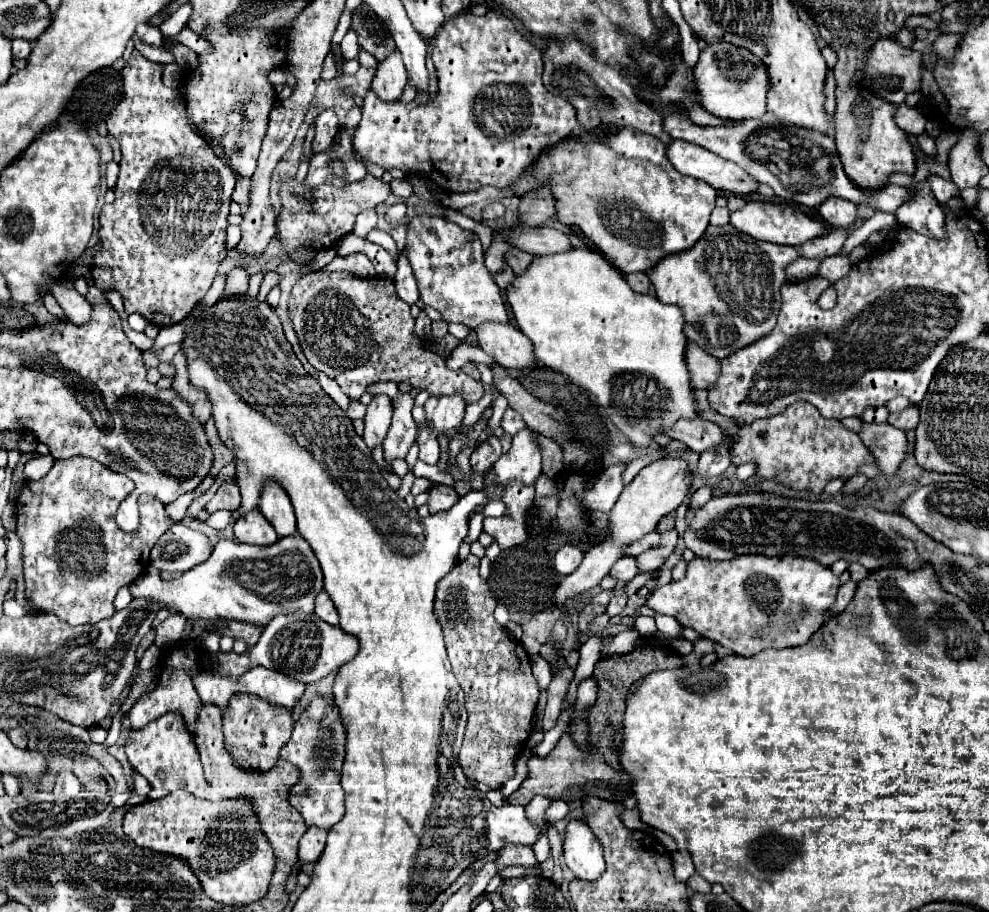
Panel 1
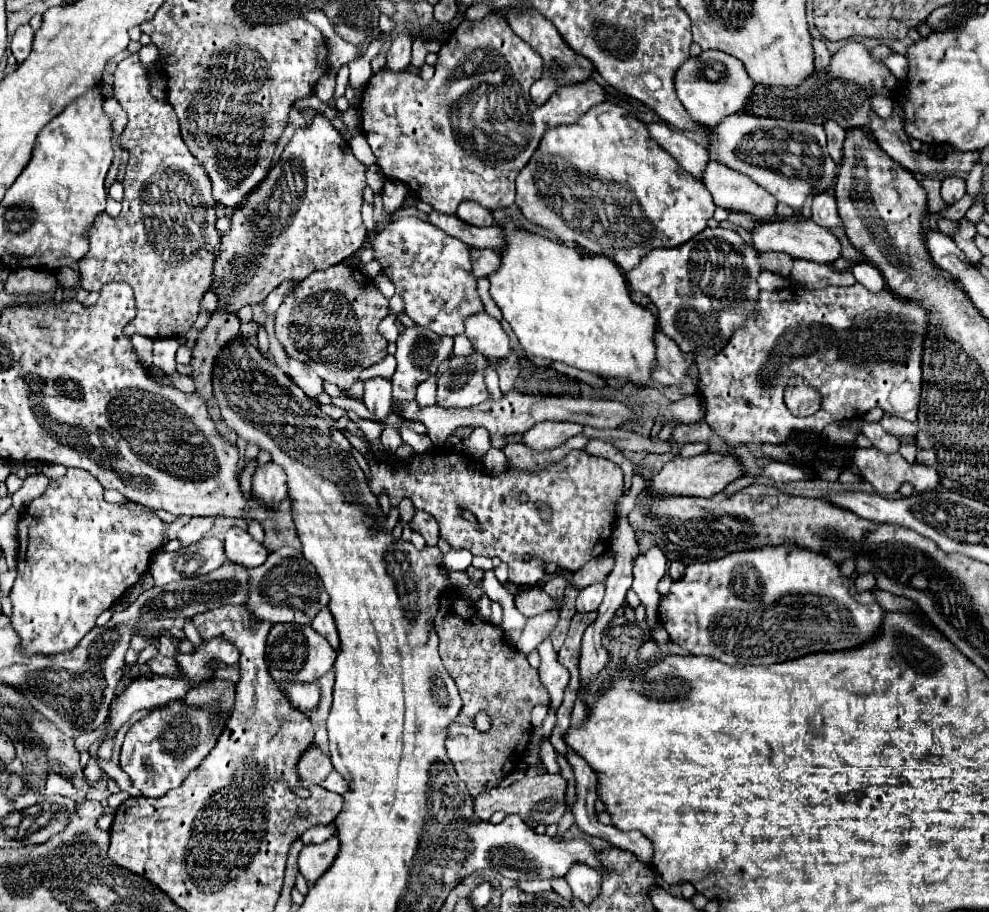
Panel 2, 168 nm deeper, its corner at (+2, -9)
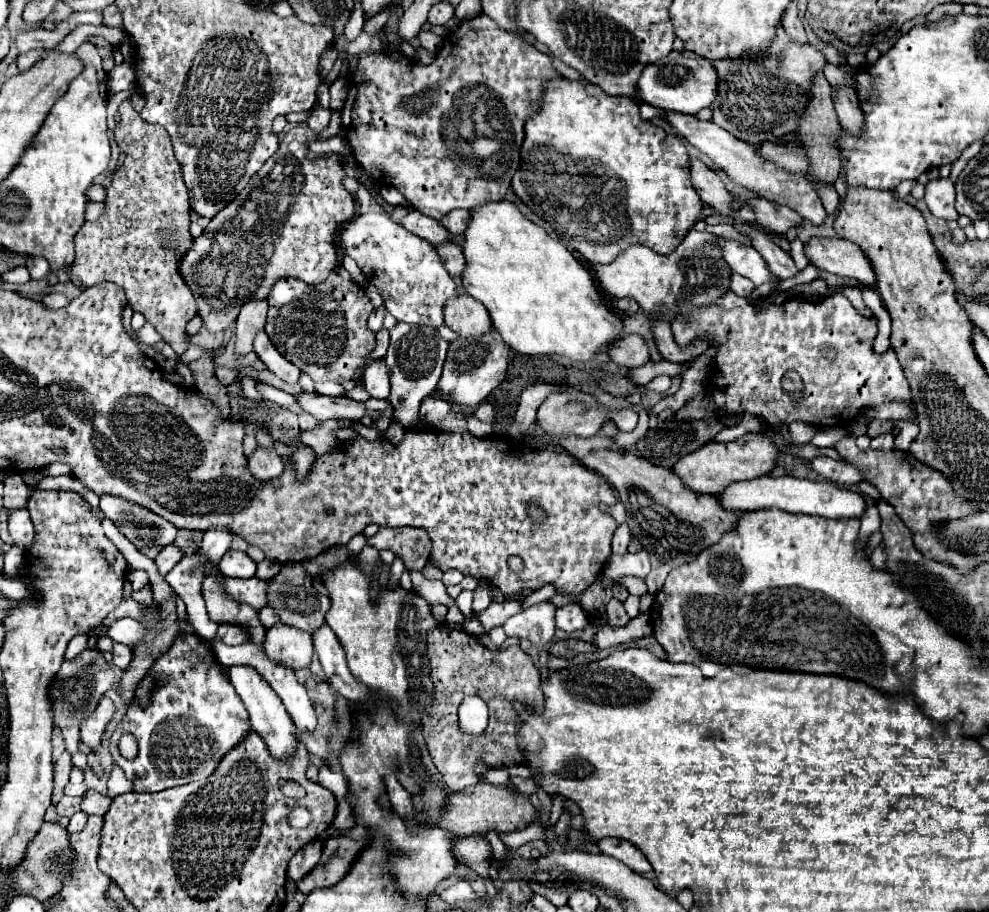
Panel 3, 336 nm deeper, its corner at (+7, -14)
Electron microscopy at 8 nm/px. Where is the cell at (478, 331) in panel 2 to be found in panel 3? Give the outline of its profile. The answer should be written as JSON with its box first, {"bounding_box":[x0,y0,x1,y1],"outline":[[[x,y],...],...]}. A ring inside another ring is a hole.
{"bounding_box":[444,294,492,338],"outline":[[[460,294],[444,304],[444,324],[464,338],[478,338],[492,326],[486,308],[470,294]]]}

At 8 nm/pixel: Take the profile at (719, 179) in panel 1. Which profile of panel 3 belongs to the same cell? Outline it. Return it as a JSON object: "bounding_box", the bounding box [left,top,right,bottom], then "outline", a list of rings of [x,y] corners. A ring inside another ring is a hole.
{"bounding_box":[748,198,802,236],"outline":[[[752,198],[748,204],[752,204],[756,210],[756,224],[770,234],[784,236],[790,228],[798,228],[802,224],[802,216],[788,206],[778,206],[764,198]]]}

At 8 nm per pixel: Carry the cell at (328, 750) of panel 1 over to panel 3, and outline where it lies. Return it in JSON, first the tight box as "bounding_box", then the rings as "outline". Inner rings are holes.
{"bounding_box":[288,840,322,882],"outline":[[[318,840],[298,850],[288,864],[288,880],[300,882],[306,874],[310,874],[316,868],[316,864],[320,862],[320,856],[322,856],[322,844]]]}

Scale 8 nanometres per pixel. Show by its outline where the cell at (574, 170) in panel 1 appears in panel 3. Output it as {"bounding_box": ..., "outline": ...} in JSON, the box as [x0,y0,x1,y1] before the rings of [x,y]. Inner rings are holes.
{"bounding_box":[512,78,702,264],"outline":[[[550,78],[544,82],[540,108],[526,120],[524,142],[520,148],[520,166],[512,178],[512,188],[520,196],[520,200],[526,206],[530,206],[534,214],[544,218],[554,228],[554,232],[566,246],[582,254],[590,264],[600,264],[600,262],[604,264],[604,262],[612,262],[622,250],[626,250],[632,244],[644,244],[658,254],[670,254],[672,250],[676,250],[676,246],[684,240],[686,232],[692,228],[696,216],[702,210],[702,200],[690,182],[688,168],[690,168],[690,156],[688,156],[684,142],[674,134],[674,130],[656,126],[650,120],[642,120],[638,112],[638,104],[632,98],[610,96],[604,90],[600,90],[596,84],[588,84],[588,82],[584,84],[578,80],[568,80],[568,78]]]}

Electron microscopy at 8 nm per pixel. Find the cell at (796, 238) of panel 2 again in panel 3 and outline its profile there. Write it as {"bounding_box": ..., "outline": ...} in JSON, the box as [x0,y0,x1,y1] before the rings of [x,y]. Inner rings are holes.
{"bounding_box":[804,238,876,288],"outline":[[[812,238],[804,248],[816,268],[844,278],[854,278],[866,288],[876,288],[874,266],[864,250],[854,242],[842,238]]]}

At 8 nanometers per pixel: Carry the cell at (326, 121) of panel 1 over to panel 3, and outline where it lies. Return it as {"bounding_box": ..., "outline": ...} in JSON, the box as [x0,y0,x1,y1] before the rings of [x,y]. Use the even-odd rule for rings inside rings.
{"bounding_box":[180,126,356,332],"outline":[[[294,126],[288,134],[284,134],[282,140],[280,140],[280,148],[276,150],[276,154],[274,154],[272,158],[268,158],[268,162],[252,176],[252,180],[248,182],[248,186],[246,186],[224,210],[220,210],[220,212],[210,220],[210,224],[204,228],[206,234],[202,234],[202,238],[194,238],[190,250],[180,256],[180,258],[182,258],[182,260],[180,260],[180,276],[188,282],[188,288],[192,290],[192,294],[194,294],[194,298],[196,298],[196,302],[198,302],[198,314],[202,316],[204,326],[206,326],[210,332],[226,330],[226,328],[236,320],[240,308],[242,308],[248,300],[266,298],[266,296],[268,296],[268,290],[272,290],[272,286],[274,286],[276,280],[280,280],[280,278],[284,278],[284,276],[292,276],[292,278],[302,280],[302,282],[306,282],[306,284],[310,284],[310,286],[316,286],[316,284],[324,282],[324,278],[338,266],[338,258],[340,258],[342,252],[340,252],[338,246],[336,246],[336,230],[338,230],[346,220],[350,220],[350,218],[356,216],[356,206],[354,206],[354,200],[352,200],[350,192],[342,186],[344,168],[342,168],[342,164],[338,162],[338,156],[332,154],[332,156],[326,156],[326,158],[308,160],[308,158],[306,158],[306,150],[308,150],[308,148],[306,148],[306,144],[304,144],[306,140],[318,140],[318,132],[314,132],[314,130],[306,128],[306,126]]]}

